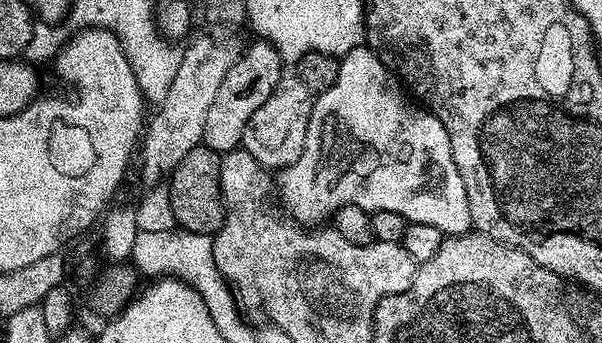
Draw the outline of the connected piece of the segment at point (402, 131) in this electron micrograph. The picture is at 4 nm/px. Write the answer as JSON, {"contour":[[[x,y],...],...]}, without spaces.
{"contour":[[[358,46],[340,57],[335,82],[314,99],[303,150],[282,167],[286,168],[281,173],[276,173],[275,188],[280,203],[298,221],[313,226],[328,221],[343,205],[354,204],[370,214],[395,210],[409,224],[435,226],[446,237],[466,235],[473,218],[467,190],[451,152],[451,138],[434,112],[408,98],[400,79],[389,71],[372,48]]]}

